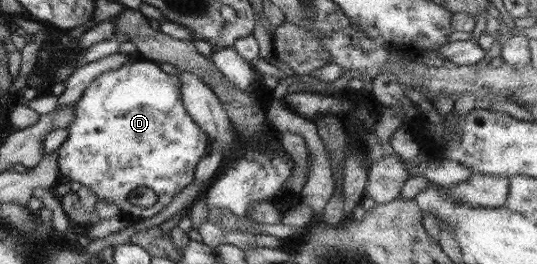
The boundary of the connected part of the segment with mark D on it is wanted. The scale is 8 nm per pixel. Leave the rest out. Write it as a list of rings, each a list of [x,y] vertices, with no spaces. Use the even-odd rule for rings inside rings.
[[[150,60],[103,72],[75,102],[75,117],[66,129],[68,137],[57,152],[60,176],[88,186],[97,200],[114,202],[123,215],[145,219],[161,213],[183,188],[192,184],[198,163],[210,153],[208,135],[184,108],[180,85],[178,76],[162,71],[160,64]],[[141,186],[151,188],[158,197],[151,208],[140,208],[129,201],[131,192]]]

